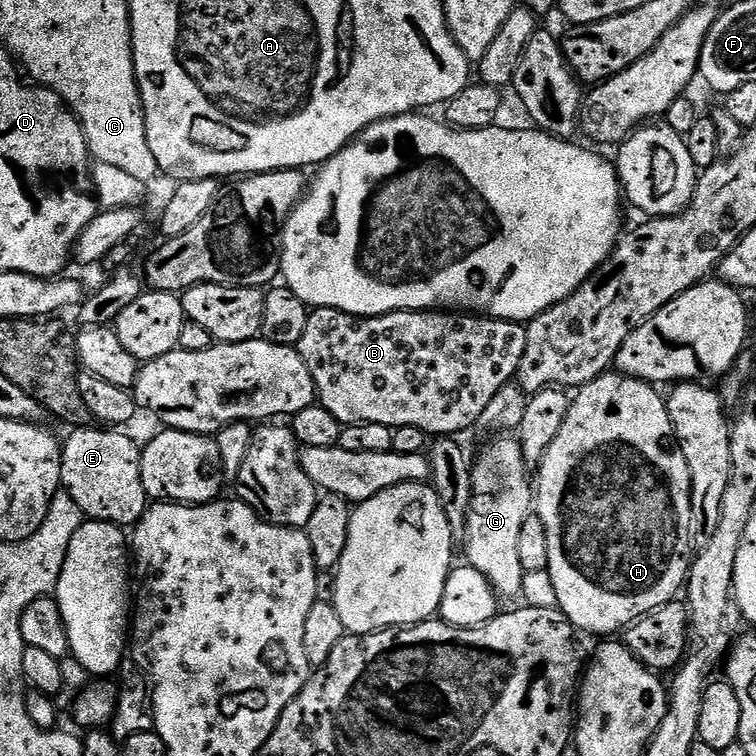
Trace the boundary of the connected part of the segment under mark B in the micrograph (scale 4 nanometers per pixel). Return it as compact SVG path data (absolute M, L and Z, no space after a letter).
M317 308L309 311L306 331L302 333L298 351L302 362L306 362L306 370L310 370L310 378L316 387L316 399L320 407L330 410L334 418L338 418L341 426L350 424L381 424L390 429L400 427L417 427L432 438L452 438L455 432L464 432L468 427L479 425L482 410L490 406L494 394L502 390L502 386L513 383L516 371L520 369L522 354L526 354L527 327L515 320L493 320L483 314L453 314L448 310L425 310L423 312L388 312L385 316L369 316L357 318L349 312L337 308Z

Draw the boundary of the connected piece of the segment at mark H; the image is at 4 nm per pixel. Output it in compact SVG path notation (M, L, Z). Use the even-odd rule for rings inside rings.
M615 370L591 380L575 393L569 403L566 422L562 422L562 430L558 430L558 438L550 442L550 450L541 458L538 471L540 477L534 480L534 512L539 516L542 526L546 528L546 550L550 550L550 562L547 572L554 578L554 594L558 594L558 607L564 613L572 627L581 633L593 632L598 638L608 638L639 620L647 612L669 604L677 595L676 591L685 587L690 567L690 557L694 552L692 535L690 534L690 506L692 505L692 479L690 466L686 466L686 458L672 431L668 405L663 395L659 396L653 385L644 380L635 380L633 376L622 376Z

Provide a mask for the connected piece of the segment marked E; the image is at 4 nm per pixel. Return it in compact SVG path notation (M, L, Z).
M100 426L69 431L68 441L63 441L60 453L60 479L63 491L78 502L87 519L134 526L148 511L150 501L142 486L141 445L120 432L123 431L105 430Z

